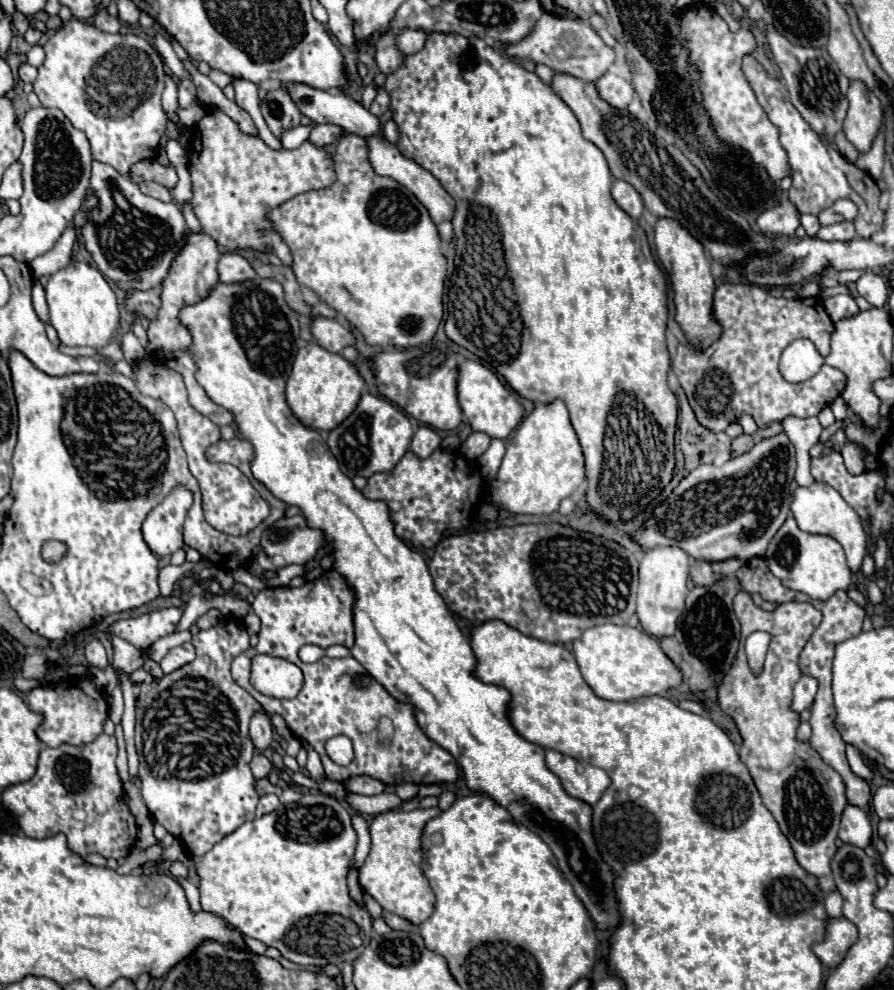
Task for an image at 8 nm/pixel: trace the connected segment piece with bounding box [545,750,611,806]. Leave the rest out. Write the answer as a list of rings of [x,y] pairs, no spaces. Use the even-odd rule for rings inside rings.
[[[545,750],[547,768],[561,780],[565,792],[573,798],[579,798],[587,804],[595,804],[605,788],[611,784],[611,778],[605,770],[591,766],[587,762],[579,762],[555,750]]]

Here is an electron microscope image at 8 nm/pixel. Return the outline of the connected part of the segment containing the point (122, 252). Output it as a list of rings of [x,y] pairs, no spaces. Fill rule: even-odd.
[[[93,162],[91,190],[99,196],[99,206],[89,212],[89,222],[83,228],[83,244],[93,254],[101,274],[111,278],[125,292],[159,286],[177,250],[183,246],[187,226],[181,208],[173,202],[165,204],[141,194],[137,184],[101,162]],[[119,198],[127,200],[129,206],[121,206]]]

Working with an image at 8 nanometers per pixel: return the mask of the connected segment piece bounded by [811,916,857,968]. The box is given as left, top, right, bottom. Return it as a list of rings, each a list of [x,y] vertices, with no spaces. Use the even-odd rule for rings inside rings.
[[[845,916],[827,918],[825,938],[821,942],[815,942],[811,948],[825,966],[835,968],[847,954],[849,946],[855,944],[855,940],[857,940],[857,928]]]

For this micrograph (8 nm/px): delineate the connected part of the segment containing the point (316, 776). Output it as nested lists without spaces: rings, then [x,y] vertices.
[[[303,742],[303,746],[307,748],[307,754],[309,754],[309,760],[307,760],[307,770],[309,770],[309,776],[315,780],[315,782],[321,782],[321,780],[325,780],[325,774],[323,774],[323,766],[321,766],[321,760],[319,760],[319,754],[309,746],[309,744],[305,744]]]

